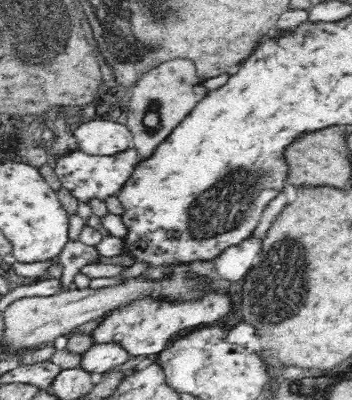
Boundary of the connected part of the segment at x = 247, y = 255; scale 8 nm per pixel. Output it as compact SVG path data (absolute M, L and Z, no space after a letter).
M253 236L237 246L224 248L221 254L209 260L214 278L234 282L243 280L261 249L261 240L256 240Z

